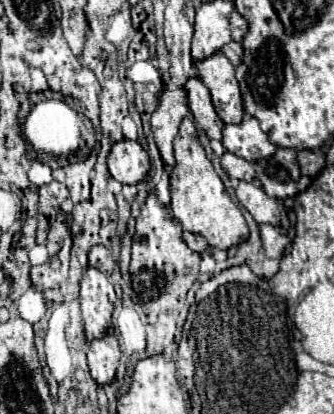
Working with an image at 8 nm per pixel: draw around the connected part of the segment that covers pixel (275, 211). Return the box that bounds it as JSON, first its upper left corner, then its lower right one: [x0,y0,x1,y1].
[236,182,280,224]

